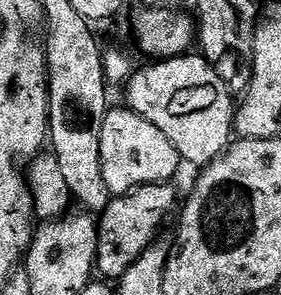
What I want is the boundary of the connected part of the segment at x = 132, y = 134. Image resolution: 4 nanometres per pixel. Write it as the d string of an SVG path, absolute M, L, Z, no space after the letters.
M108 108L105 119L101 123L101 175L105 175L105 187L111 197L123 197L146 185L165 185L174 182L175 172L181 166L179 152L165 139L165 131L157 131L149 119L137 115L131 108Z

